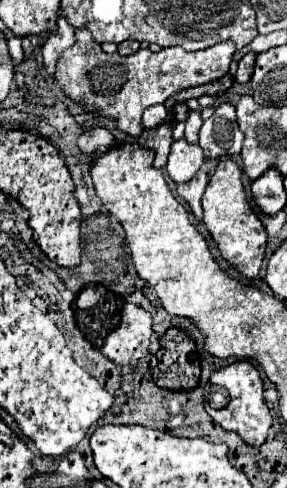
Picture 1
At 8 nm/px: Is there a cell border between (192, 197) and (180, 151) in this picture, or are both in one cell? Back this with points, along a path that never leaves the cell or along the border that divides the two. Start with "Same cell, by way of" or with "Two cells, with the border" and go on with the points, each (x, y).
Two cells, with the border (178, 185), (185, 185), (185, 182), (189, 182), (202, 169)

